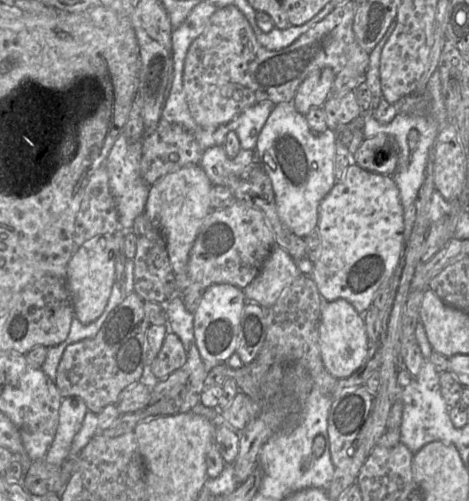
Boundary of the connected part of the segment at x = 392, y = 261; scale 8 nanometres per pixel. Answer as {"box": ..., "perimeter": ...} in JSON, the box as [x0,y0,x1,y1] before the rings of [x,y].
{"box":[310,162,405,313],"perimeter":[[[355,162],[351,163],[342,179],[335,183],[319,205],[317,232],[321,240],[321,254],[310,277],[322,299],[325,302],[345,299],[358,313],[365,313],[379,287],[393,277],[405,246],[403,207],[392,176],[369,172]]]}

